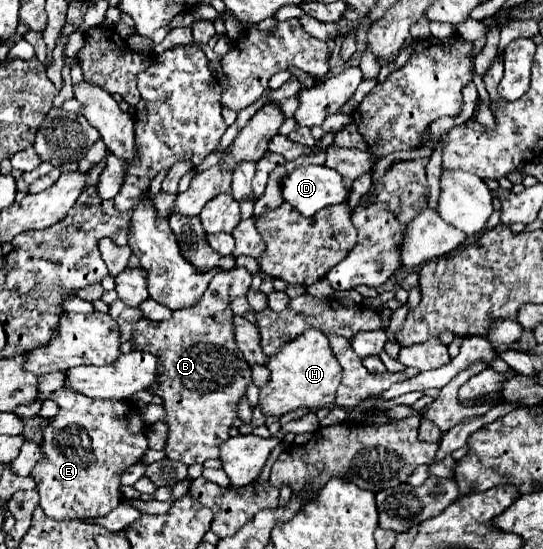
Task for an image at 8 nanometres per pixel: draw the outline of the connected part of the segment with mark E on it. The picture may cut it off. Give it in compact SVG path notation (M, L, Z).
M70 389L52 393L60 411L44 427L42 459L32 469L38 485L40 507L50 519L90 519L102 517L120 503L120 477L146 451L146 425L128 401L90 399Z

